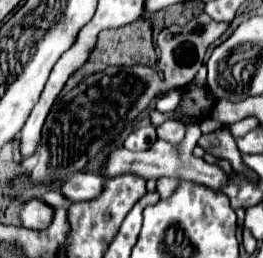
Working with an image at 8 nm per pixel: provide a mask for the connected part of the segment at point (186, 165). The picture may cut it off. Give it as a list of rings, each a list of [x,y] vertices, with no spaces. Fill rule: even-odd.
[[[197,125],[187,127],[187,133],[183,137],[183,141],[179,145],[171,145],[167,141],[155,141],[151,145],[151,149],[147,151],[139,151],[139,153],[131,153],[125,147],[115,147],[107,153],[107,161],[101,167],[101,175],[103,177],[115,177],[115,175],[123,175],[123,173],[135,173],[135,175],[145,175],[145,179],[159,179],[159,177],[175,177],[175,179],[183,179],[183,181],[191,181],[195,185],[203,185],[209,189],[219,189],[223,183],[227,183],[227,173],[221,171],[217,165],[205,163],[203,159],[193,157],[191,151],[187,151],[187,145],[195,145],[195,141],[201,137],[201,129]]]

